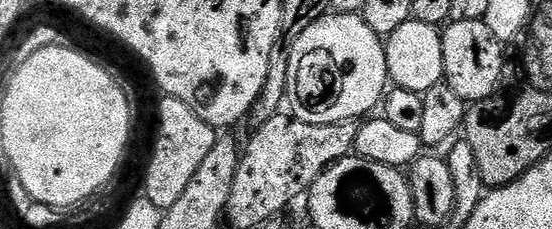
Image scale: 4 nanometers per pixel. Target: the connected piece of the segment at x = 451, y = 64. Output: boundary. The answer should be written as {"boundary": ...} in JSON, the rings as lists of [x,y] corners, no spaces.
{"boundary":[[[449,21],[441,34],[443,43],[444,84],[455,91],[467,103],[487,99],[497,92],[505,73],[505,53],[503,43],[491,35],[484,21]]]}

